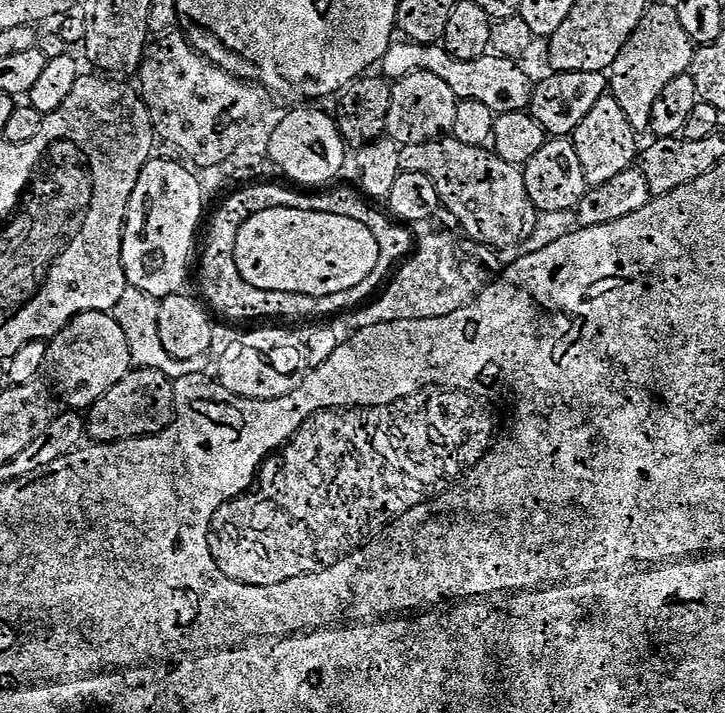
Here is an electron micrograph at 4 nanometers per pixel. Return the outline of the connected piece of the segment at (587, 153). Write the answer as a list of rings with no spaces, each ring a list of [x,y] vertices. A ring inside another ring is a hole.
[[[605,94],[597,102],[594,110],[590,110],[590,114],[582,120],[582,126],[578,126],[578,130],[572,133],[570,139],[576,145],[578,160],[582,162],[589,185],[610,182],[610,178],[618,178],[618,174],[622,174],[637,163],[638,133],[626,118],[622,106],[618,106],[618,102],[610,94]]]

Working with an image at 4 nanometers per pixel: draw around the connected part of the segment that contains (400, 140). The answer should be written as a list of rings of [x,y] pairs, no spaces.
[[[412,72],[392,84],[392,102],[388,115],[387,135],[397,144],[421,144],[441,139],[451,133],[458,97],[456,91],[438,74]]]

